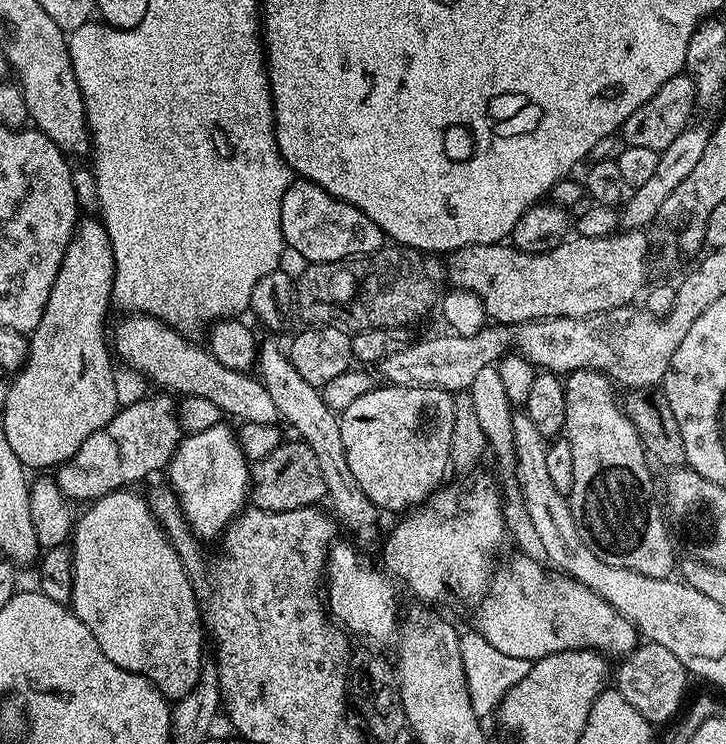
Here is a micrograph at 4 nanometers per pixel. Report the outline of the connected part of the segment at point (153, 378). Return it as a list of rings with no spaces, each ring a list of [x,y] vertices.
[[[143,314],[125,315],[125,320],[116,328],[116,333],[111,333],[110,344],[114,349],[115,355],[124,359],[123,363],[127,367],[133,368],[135,372],[139,372],[145,380],[156,384],[157,389],[167,390],[169,393],[177,394],[181,397],[201,396],[210,402],[214,402],[220,408],[221,413],[237,416],[240,422],[258,422],[259,424],[276,424],[278,413],[274,406],[274,398],[270,398],[270,390],[266,390],[264,381],[248,372],[235,372],[226,366],[222,366],[222,362],[214,359],[207,347],[191,344],[187,335],[181,334],[168,324],[155,320],[152,316]]]

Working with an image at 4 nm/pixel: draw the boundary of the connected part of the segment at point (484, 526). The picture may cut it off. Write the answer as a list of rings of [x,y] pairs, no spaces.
[[[473,475],[469,479],[473,479],[469,484],[448,482],[437,488],[423,504],[413,507],[411,511],[397,519],[401,520],[397,522],[396,529],[389,534],[388,541],[384,544],[385,566],[398,579],[405,580],[412,587],[413,594],[424,599],[421,601],[440,600],[447,588],[464,600],[470,599],[471,596],[478,598],[489,587],[490,577],[494,572],[491,564],[496,560],[496,551],[499,550],[500,543],[506,540],[506,531],[501,489],[496,489],[496,484],[490,477],[480,475]]]

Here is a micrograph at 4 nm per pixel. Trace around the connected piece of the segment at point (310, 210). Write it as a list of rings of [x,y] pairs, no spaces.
[[[303,178],[291,181],[282,194],[282,234],[284,243],[308,264],[333,264],[358,256],[369,256],[385,247],[386,237],[378,222],[371,220],[358,206],[332,196],[322,186]]]

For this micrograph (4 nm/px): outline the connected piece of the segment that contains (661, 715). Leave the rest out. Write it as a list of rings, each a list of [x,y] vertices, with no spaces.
[[[651,642],[641,643],[623,657],[619,664],[620,669],[617,672],[615,669],[614,672],[615,691],[620,692],[622,698],[626,698],[626,702],[630,702],[630,706],[634,706],[634,710],[638,710],[638,714],[642,714],[642,718],[646,718],[649,724],[664,724],[672,715],[675,717],[681,711],[690,674],[682,666],[682,662],[678,662],[678,658],[674,658],[670,650],[666,650],[666,646]]]

